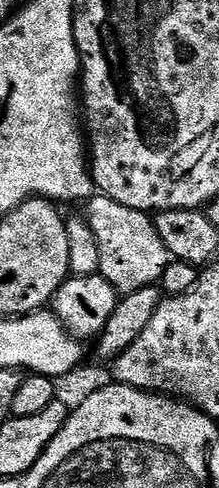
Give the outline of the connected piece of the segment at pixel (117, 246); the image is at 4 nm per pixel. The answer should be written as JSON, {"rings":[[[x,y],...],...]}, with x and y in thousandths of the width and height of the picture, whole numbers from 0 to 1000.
{"rings":[[[457,395],[429,398],[397,422],[406,459],[434,477],[434,494],[452,494],[461,566],[553,605],[703,586],[781,535],[781,525],[763,502],[744,502],[744,486],[708,469],[699,449],[658,432],[580,428],[580,420],[543,420],[543,412],[507,412]]]}

